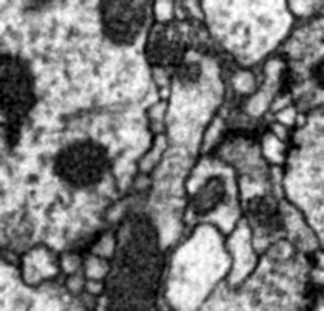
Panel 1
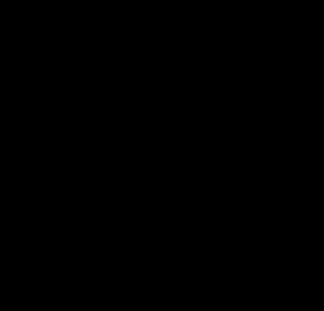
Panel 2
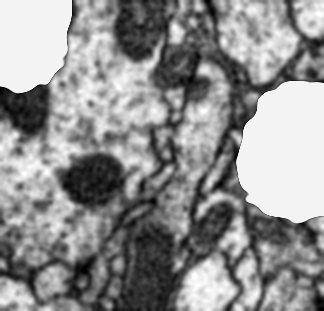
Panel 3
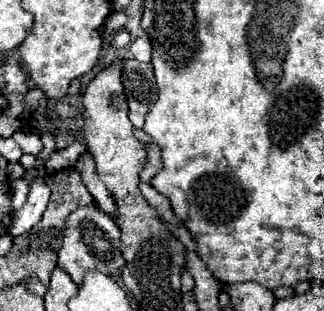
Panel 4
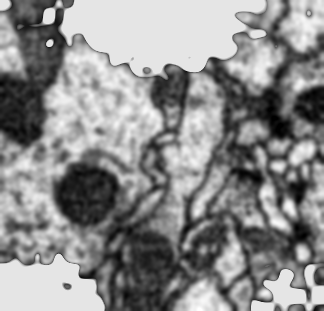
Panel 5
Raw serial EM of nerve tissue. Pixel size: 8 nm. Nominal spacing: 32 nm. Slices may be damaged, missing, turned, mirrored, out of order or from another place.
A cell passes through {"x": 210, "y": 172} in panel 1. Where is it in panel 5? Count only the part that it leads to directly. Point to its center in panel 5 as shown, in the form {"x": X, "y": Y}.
{"x": 212, "y": 247}

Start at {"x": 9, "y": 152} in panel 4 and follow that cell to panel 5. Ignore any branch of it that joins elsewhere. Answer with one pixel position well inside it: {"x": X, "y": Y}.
{"x": 306, "y": 150}

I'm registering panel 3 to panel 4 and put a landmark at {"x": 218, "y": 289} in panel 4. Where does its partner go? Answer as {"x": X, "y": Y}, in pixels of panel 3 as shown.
{"x": 89, "y": 270}

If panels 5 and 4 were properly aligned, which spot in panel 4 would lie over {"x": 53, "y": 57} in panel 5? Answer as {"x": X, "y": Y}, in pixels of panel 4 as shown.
{"x": 257, "y": 59}

